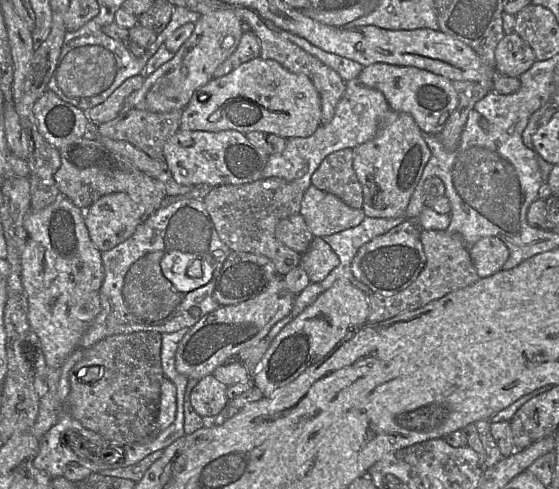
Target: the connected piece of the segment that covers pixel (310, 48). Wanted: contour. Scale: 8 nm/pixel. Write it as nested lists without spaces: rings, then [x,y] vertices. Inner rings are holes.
[[[265,20],[265,23],[271,30],[279,33],[281,37],[298,45],[304,51],[318,58],[323,64],[336,71],[345,82],[357,78],[363,69],[360,63],[337,54],[326,52],[305,38],[276,27],[269,20]]]

